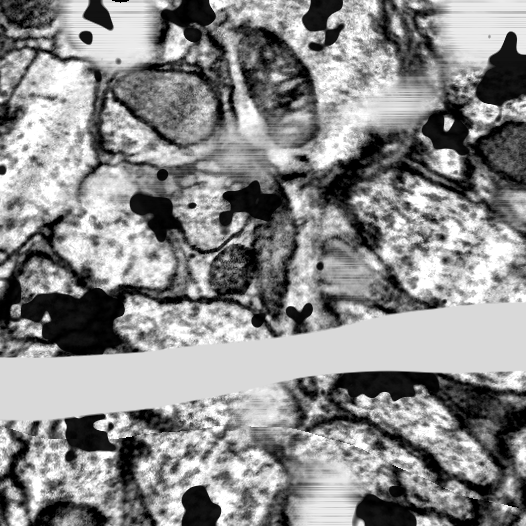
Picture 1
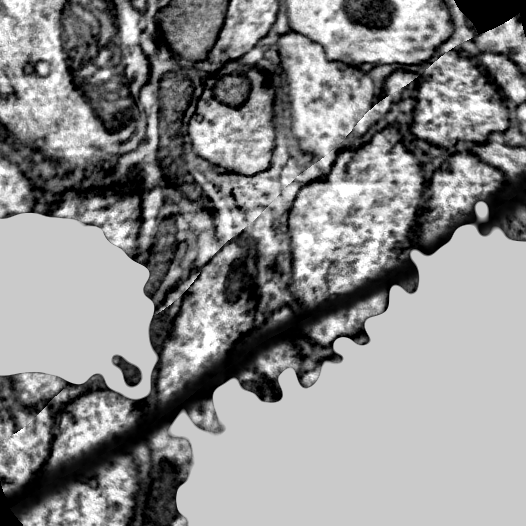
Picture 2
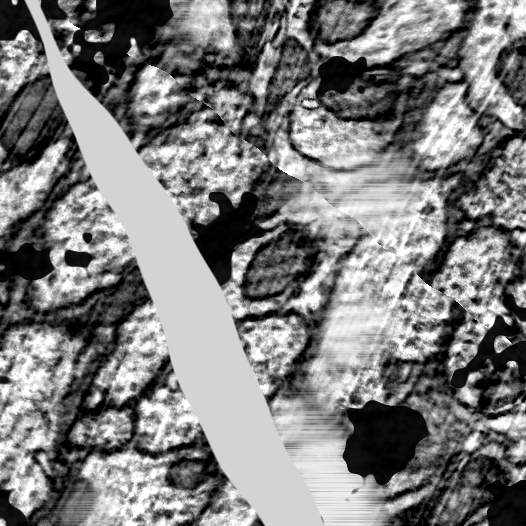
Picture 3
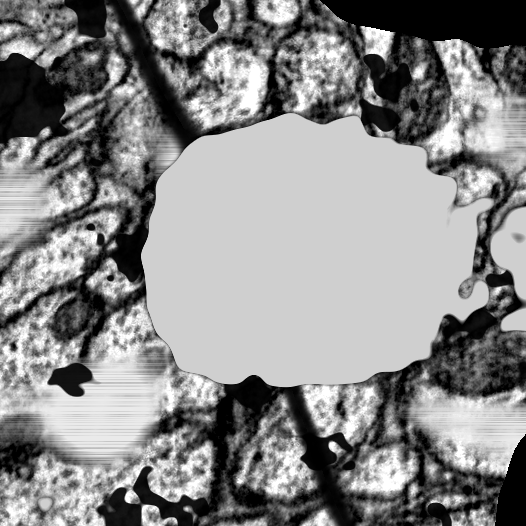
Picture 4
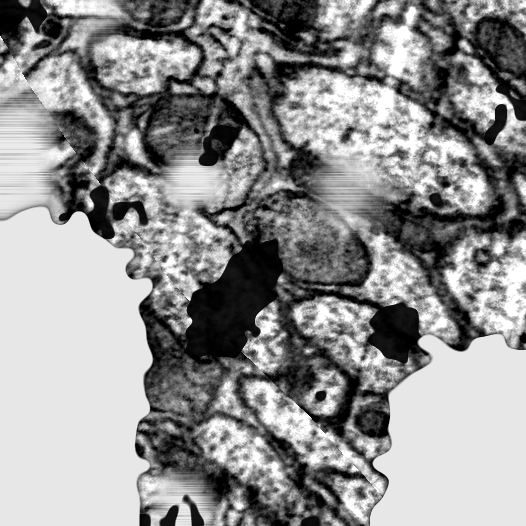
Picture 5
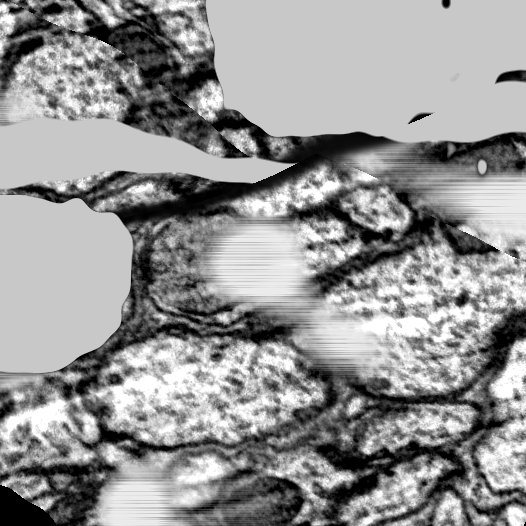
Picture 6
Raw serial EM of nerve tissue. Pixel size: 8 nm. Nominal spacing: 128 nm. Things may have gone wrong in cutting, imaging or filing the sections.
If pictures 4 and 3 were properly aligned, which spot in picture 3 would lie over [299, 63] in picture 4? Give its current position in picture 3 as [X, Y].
[522, 201]

